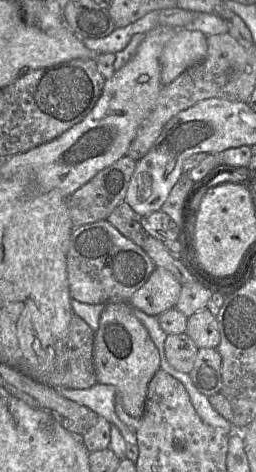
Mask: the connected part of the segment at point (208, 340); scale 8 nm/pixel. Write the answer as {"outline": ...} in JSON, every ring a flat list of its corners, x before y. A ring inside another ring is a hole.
{"outline":[[208,307,188,317,186,333,199,349,216,349,221,340,217,317]]}

